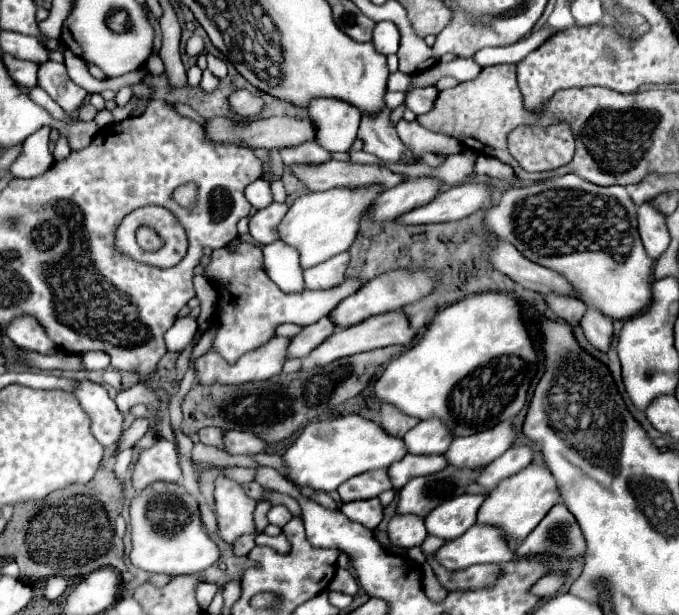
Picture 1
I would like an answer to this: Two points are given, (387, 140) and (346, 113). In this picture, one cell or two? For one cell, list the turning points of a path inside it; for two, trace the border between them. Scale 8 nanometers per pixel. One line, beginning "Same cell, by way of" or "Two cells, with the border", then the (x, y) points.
Two cells, with the border (357, 137), (363, 113)

